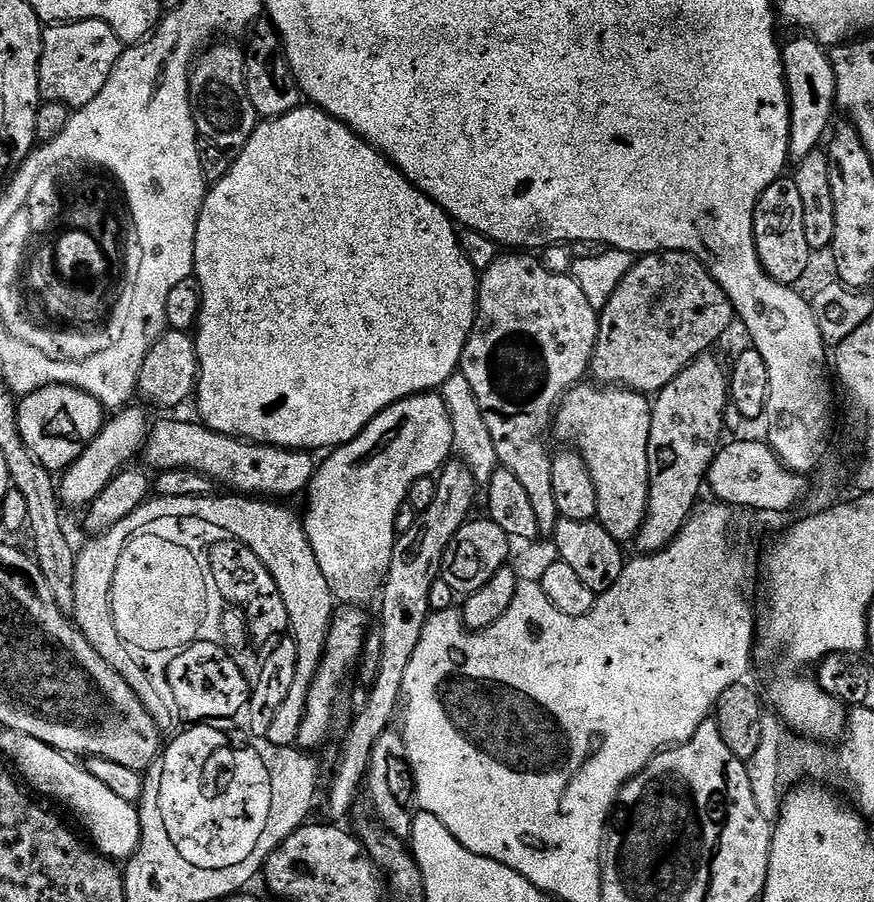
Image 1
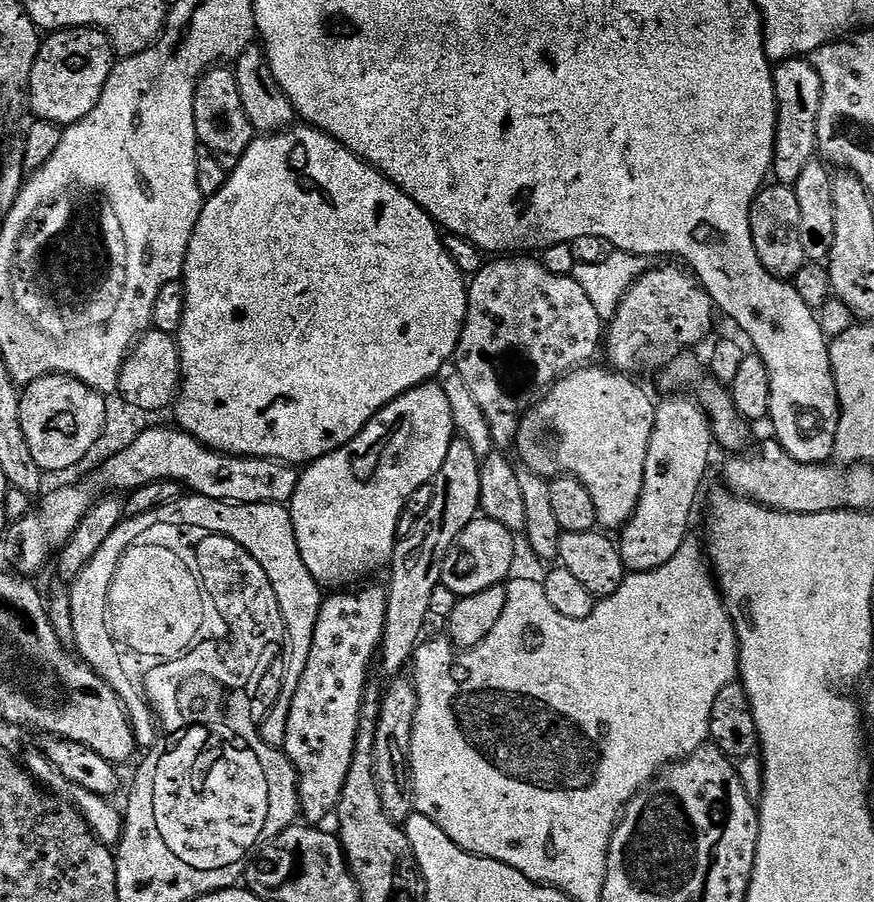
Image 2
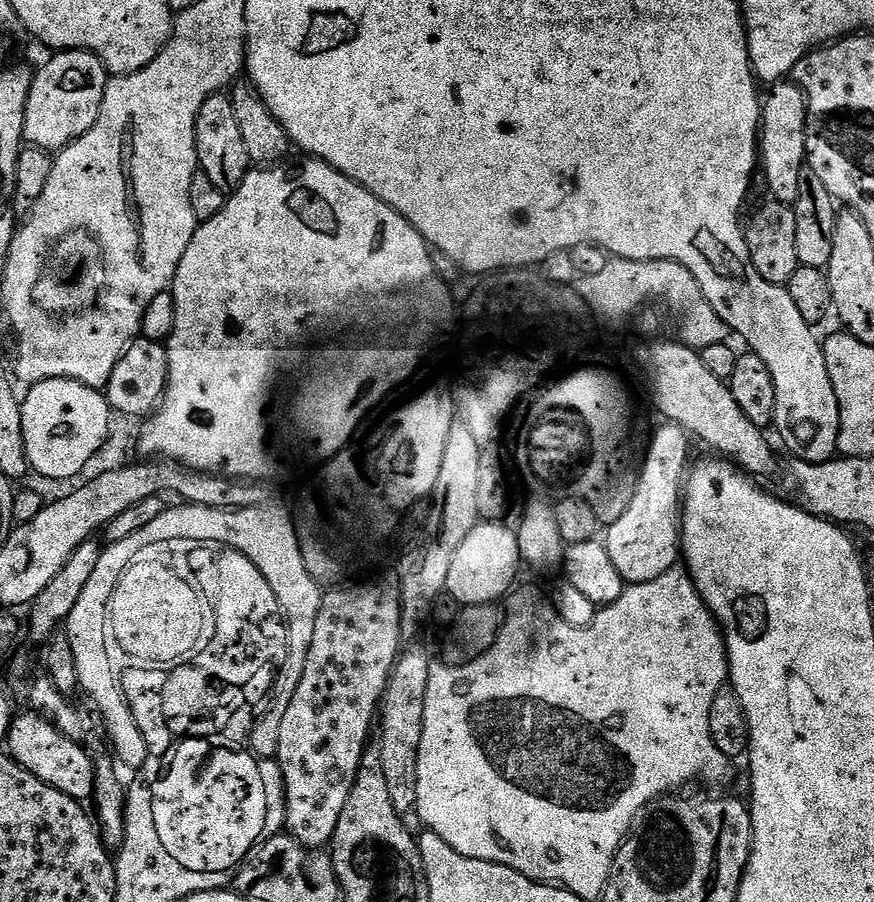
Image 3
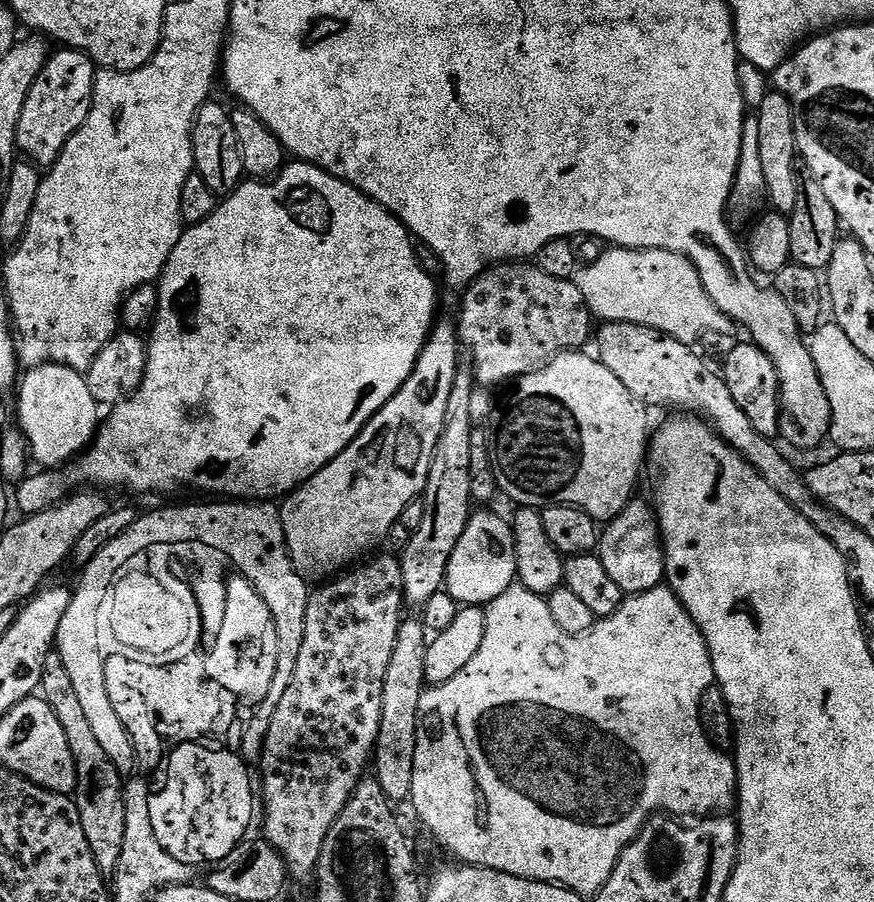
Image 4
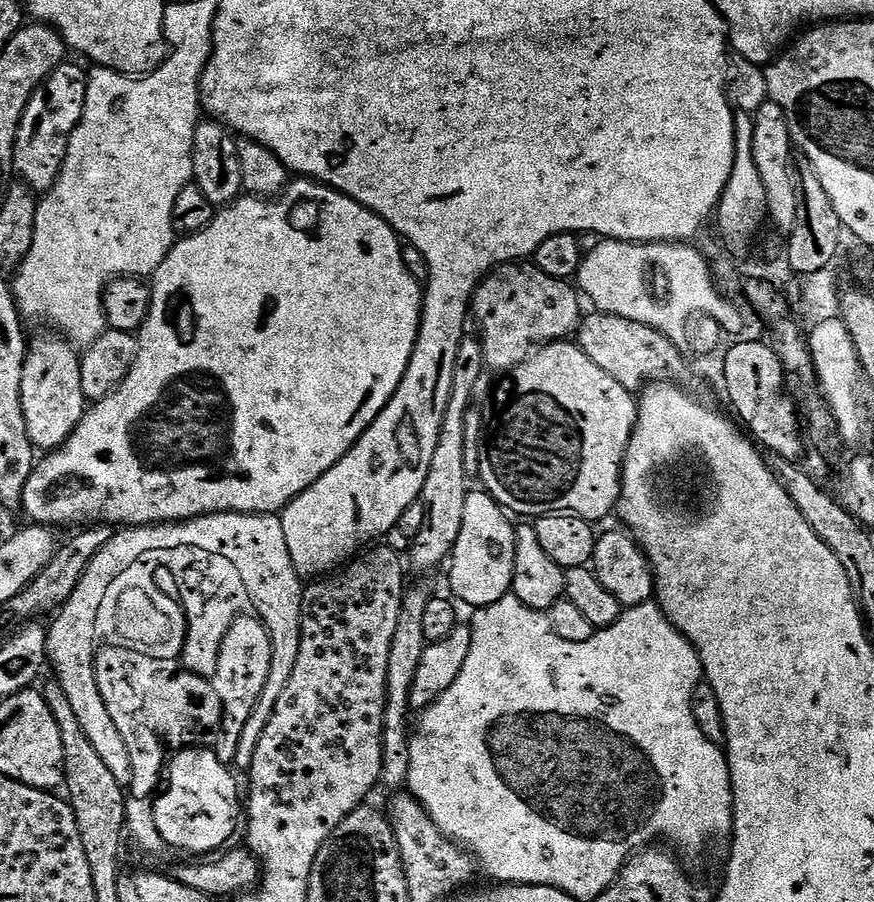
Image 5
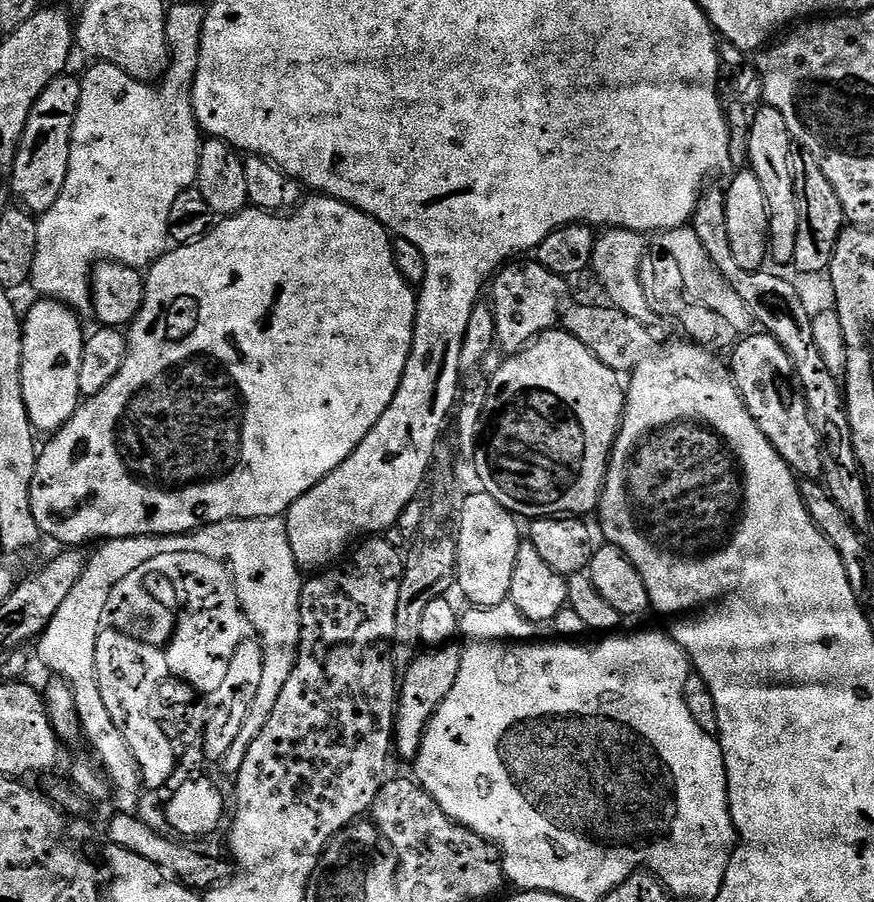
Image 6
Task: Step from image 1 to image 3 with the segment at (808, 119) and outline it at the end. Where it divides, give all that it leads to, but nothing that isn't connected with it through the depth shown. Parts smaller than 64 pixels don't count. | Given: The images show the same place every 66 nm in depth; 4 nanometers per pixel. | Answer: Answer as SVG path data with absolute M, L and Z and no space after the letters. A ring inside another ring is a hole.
M792 78L777 80L771 85L772 93L762 104L762 131L760 133L760 159L762 176L768 183L773 197L778 200L795 201L800 177L806 172L808 155L808 93L792 81Z

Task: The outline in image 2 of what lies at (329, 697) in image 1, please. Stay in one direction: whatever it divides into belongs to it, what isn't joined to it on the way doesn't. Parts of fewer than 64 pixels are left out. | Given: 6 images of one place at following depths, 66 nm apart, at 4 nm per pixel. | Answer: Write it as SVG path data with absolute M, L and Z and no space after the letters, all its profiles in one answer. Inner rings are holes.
M383 587L359 590L340 590L320 605L320 617L314 630L314 642L306 662L306 670L300 679L298 694L290 706L286 722L283 752L295 765L299 774L300 811L305 821L320 826L328 815L337 811L340 795L350 774L350 764L356 753L356 739L360 725L364 692L372 664L378 656L378 649L384 638L388 593Z

